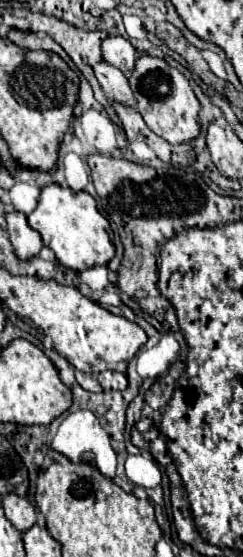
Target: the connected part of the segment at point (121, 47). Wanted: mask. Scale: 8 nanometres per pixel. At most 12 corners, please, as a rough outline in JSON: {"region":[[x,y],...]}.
{"region":[[122,36],[102,40],[102,58],[122,70],[134,70],[136,50]]}

